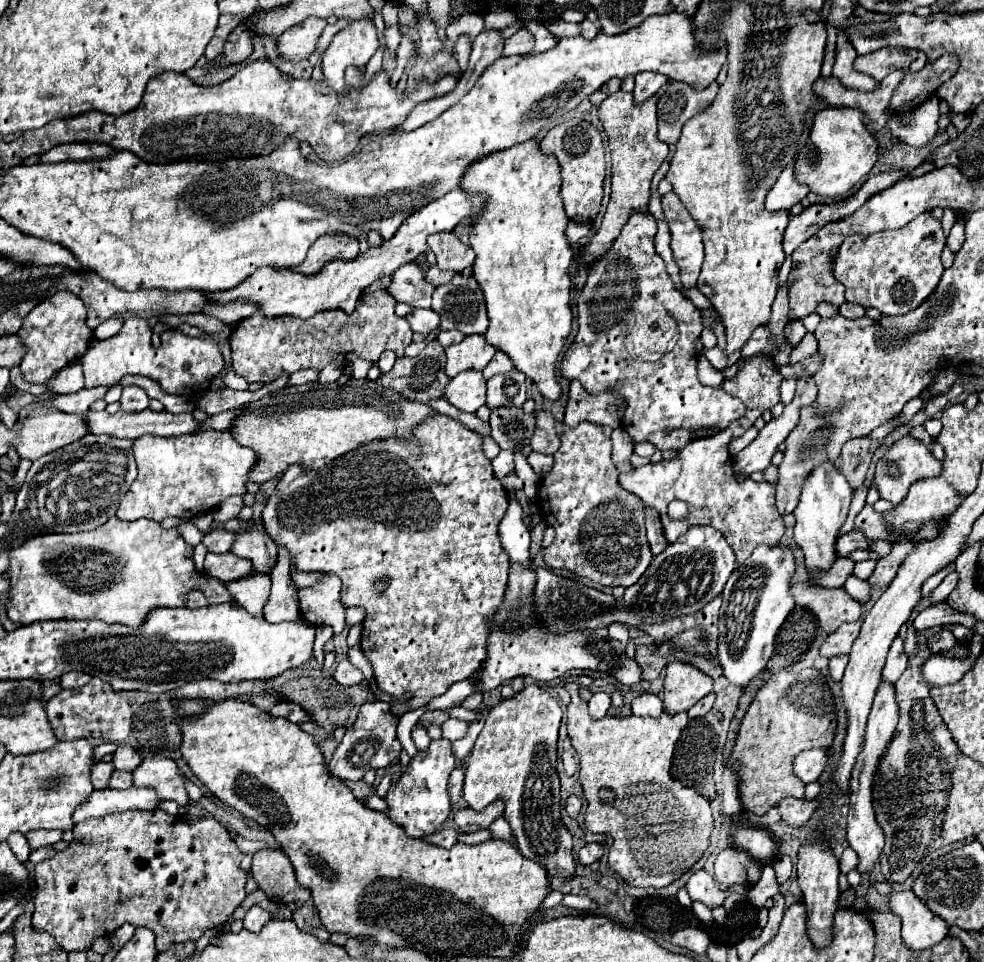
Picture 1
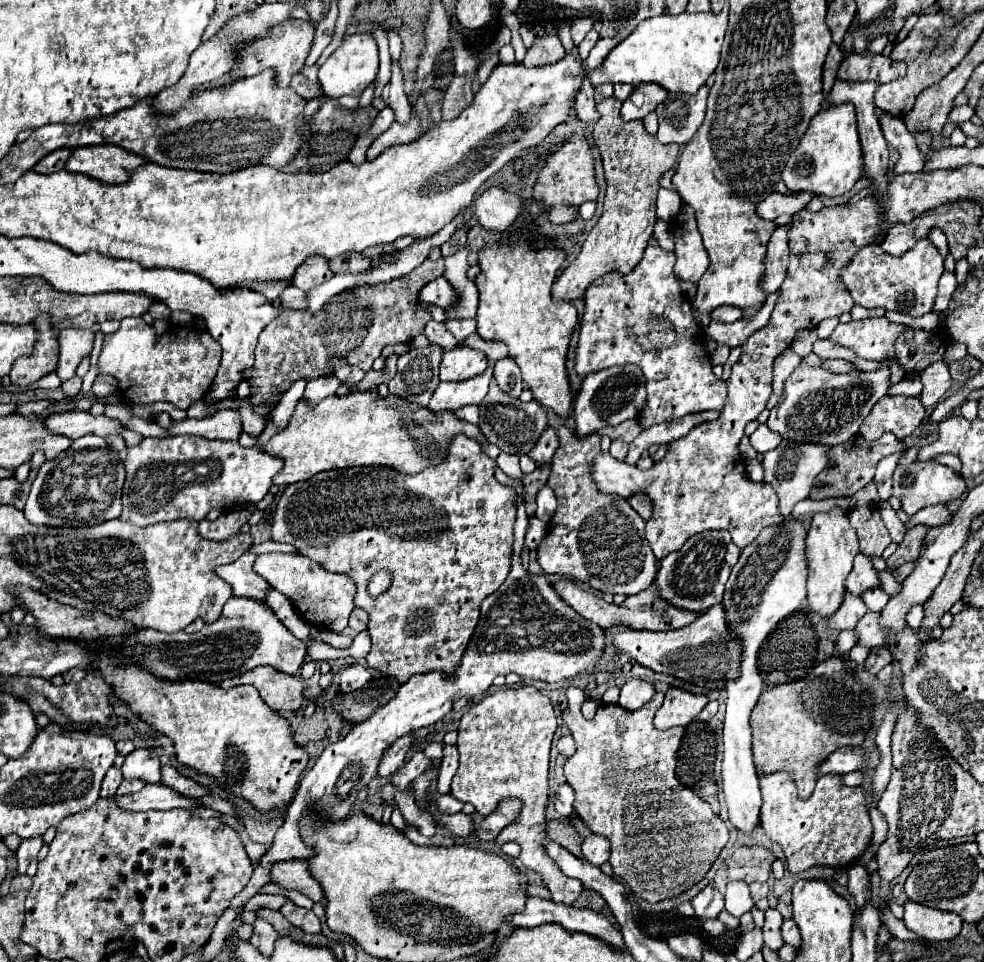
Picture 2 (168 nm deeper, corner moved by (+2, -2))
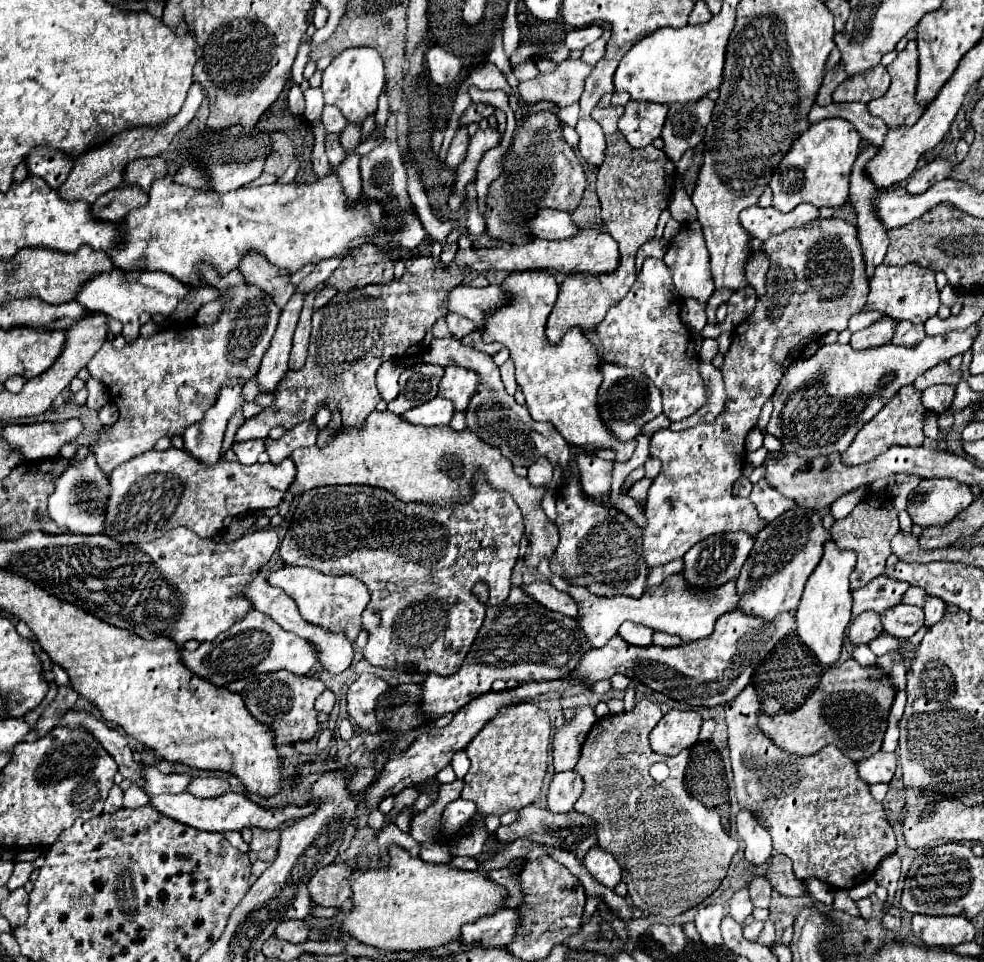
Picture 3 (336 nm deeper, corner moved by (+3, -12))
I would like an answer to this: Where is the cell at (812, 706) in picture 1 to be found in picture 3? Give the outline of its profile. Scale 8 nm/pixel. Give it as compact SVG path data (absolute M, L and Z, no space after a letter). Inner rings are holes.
M849 658L841 666L823 672L819 686L801 708L775 716L761 714L759 726L777 746L791 754L815 754L827 744L837 744L845 756L861 762L881 750L895 694L897 688L885 670L879 666L861 666Z

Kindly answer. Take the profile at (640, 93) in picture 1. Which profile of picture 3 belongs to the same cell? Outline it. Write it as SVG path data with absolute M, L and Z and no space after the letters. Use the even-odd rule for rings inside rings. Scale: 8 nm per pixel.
M629 100L625 114L619 118L619 130L633 148L645 148L661 136L667 112L667 104Z

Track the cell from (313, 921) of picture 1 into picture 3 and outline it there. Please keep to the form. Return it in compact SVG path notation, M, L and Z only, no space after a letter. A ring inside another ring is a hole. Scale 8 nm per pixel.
M289 920L289 922L281 922L281 926L277 926L275 936L293 944L305 942L309 934L309 926L303 920Z

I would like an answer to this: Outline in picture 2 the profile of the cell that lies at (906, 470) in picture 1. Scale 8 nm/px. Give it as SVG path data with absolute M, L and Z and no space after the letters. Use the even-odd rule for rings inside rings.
M934 460L928 462L912 462L910 466L898 466L892 474L892 496L900 498L902 502L902 510L912 516L918 510L932 506L932 504L946 504L950 500L956 500L962 496L962 492L966 490L966 482L962 480L962 476L956 476L952 472L952 468L942 466Z

